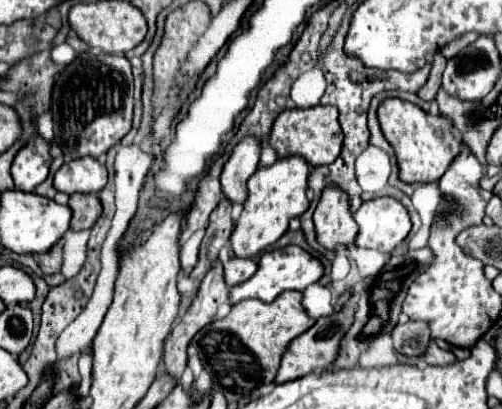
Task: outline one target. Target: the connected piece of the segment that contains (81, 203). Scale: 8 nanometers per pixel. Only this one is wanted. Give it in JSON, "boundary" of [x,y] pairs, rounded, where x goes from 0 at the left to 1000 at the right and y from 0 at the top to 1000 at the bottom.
{"boundary":[[[141,477],[137,506],[145,516],[141,565],[181,560],[193,531],[201,526],[201,496],[193,477]]]}

